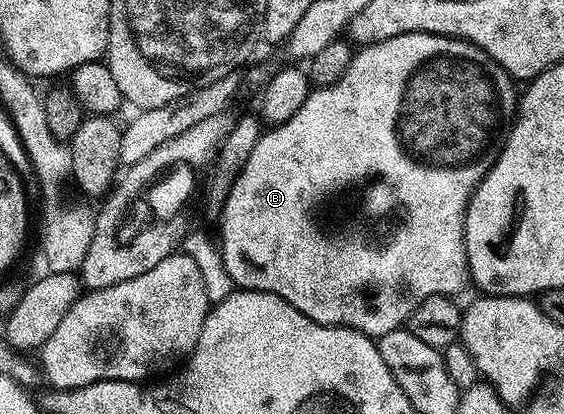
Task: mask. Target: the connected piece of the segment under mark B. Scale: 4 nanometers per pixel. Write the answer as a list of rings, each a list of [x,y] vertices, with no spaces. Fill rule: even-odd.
[[[403,33],[387,41],[362,46],[340,79],[330,87],[310,90],[307,101],[303,101],[303,109],[299,109],[295,117],[269,129],[273,131],[266,130],[261,134],[251,157],[247,158],[242,171],[234,177],[226,201],[219,208],[219,248],[223,265],[233,284],[246,291],[275,293],[283,297],[283,301],[295,305],[299,313],[311,317],[311,321],[328,327],[350,327],[352,331],[362,331],[370,337],[380,337],[398,330],[427,297],[456,296],[465,279],[467,283],[470,278],[465,252],[465,210],[469,207],[473,190],[489,169],[495,144],[502,138],[515,114],[513,86],[514,80],[498,63],[462,39],[448,39],[445,35],[431,33]]]

